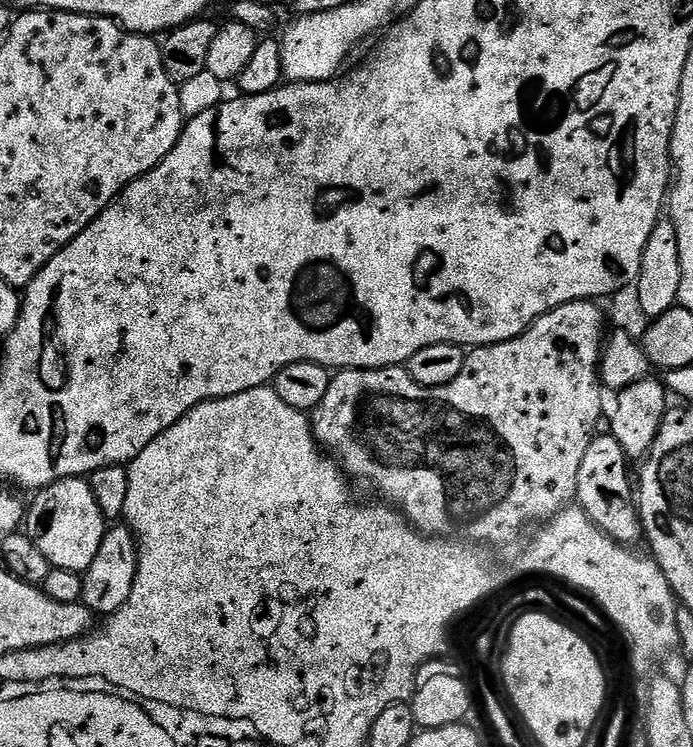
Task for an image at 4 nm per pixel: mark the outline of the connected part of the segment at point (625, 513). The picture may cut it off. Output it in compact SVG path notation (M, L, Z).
M610 434L593 436L590 446L586 446L586 454L582 458L582 466L578 469L578 486L576 500L584 513L594 521L598 527L615 540L617 544L625 546L635 545L636 539L641 539L640 513L634 503L634 480L628 477L630 461L622 450L618 438Z

